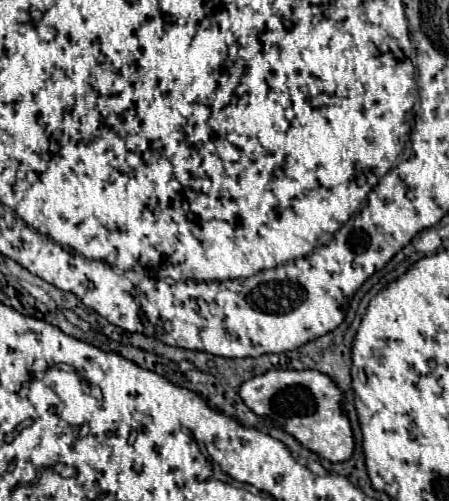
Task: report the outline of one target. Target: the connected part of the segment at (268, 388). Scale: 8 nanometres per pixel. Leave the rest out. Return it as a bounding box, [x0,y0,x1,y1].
[239,369,355,461]

